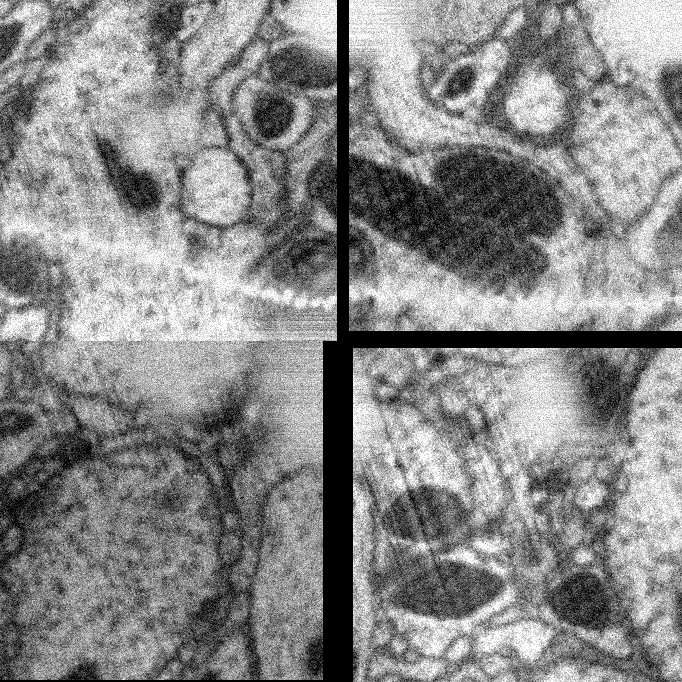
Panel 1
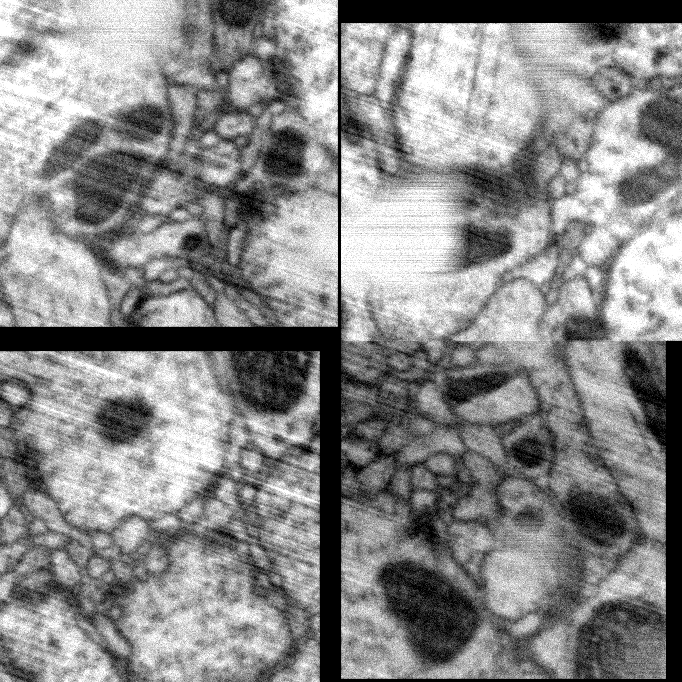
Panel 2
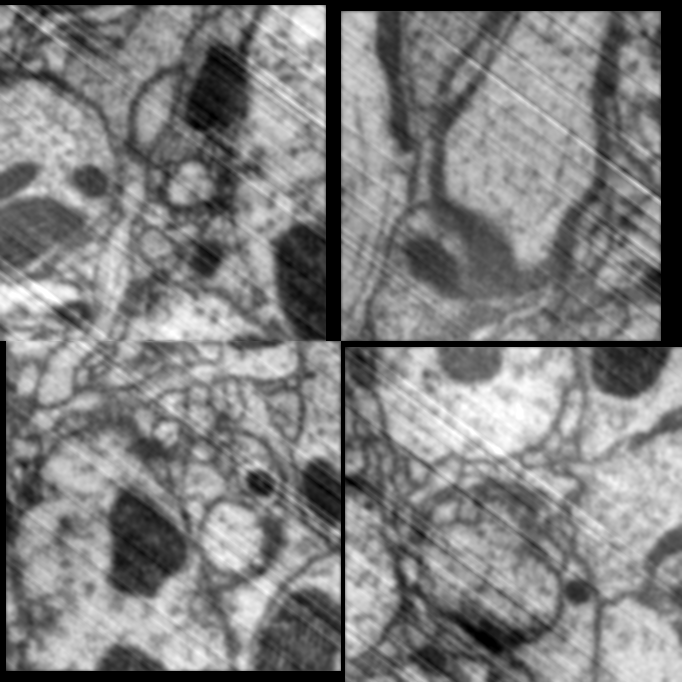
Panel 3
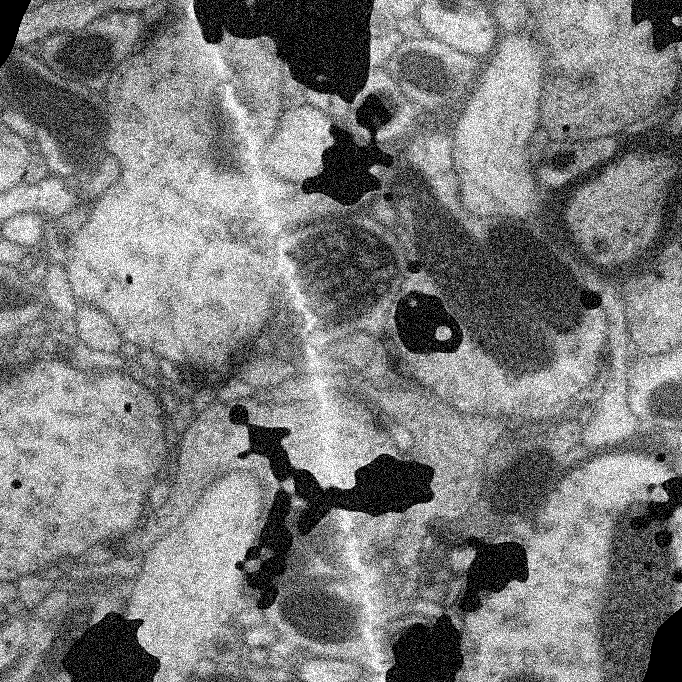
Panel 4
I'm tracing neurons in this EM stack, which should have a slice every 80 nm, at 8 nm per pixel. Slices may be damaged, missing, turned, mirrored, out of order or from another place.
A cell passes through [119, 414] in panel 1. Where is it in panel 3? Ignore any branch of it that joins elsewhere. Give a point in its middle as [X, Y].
[445, 478]

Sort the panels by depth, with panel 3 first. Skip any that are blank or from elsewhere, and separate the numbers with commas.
3, 2, 4, 1

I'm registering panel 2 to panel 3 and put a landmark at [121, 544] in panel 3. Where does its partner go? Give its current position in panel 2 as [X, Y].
[412, 630]

